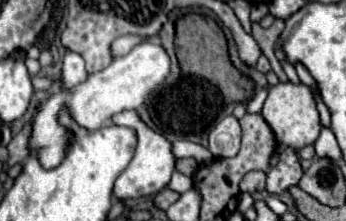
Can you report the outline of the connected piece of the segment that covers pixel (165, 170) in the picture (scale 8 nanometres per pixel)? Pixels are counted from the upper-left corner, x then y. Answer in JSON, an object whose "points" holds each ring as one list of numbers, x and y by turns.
{"points":[[122,111,120,115,112,117,112,123,134,127,136,133,138,133,136,153,134,153,128,169,124,169,122,175,116,179,114,197,118,197,118,199,136,199,136,197,142,197,142,195,154,195,154,193,162,191,170,183,170,177,174,173,174,165,176,165,176,157,172,153,172,143,164,135,152,131,140,119,140,115,136,111]]}

